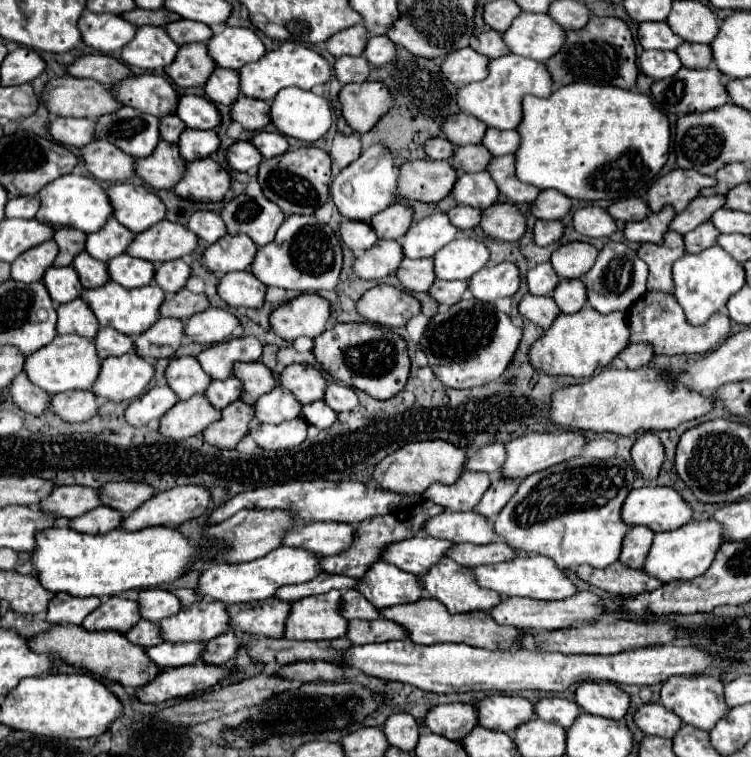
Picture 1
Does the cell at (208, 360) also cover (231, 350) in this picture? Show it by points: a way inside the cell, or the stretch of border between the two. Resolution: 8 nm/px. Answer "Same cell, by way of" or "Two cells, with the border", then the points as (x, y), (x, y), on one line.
Same cell, by way of (220, 353)

